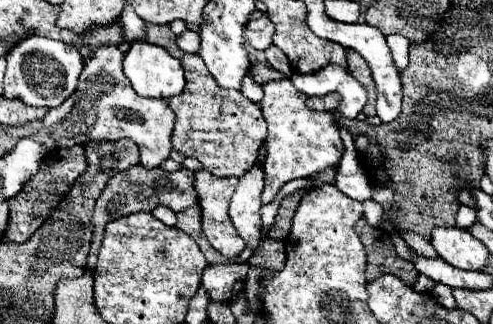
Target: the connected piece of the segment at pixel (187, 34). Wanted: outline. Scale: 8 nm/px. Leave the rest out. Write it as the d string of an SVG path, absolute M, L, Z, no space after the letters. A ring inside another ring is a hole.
M185 30L181 36L177 36L177 46L187 54L199 52L199 34L193 30Z

